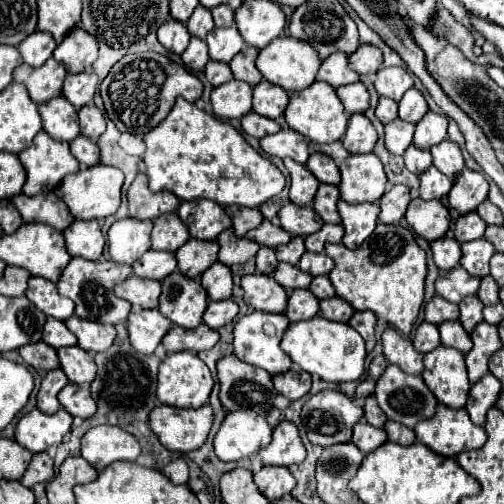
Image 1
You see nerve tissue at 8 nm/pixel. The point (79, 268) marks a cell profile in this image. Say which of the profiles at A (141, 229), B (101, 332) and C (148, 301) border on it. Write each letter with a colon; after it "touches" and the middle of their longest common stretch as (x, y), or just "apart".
A: touches (121, 262)
B: touches (92, 320)
C: touches (120, 296)

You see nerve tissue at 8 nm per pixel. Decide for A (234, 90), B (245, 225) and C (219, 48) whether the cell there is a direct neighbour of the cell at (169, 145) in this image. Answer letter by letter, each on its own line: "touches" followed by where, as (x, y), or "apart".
A: touches (219, 117)
B: touches (241, 206)
C: apart

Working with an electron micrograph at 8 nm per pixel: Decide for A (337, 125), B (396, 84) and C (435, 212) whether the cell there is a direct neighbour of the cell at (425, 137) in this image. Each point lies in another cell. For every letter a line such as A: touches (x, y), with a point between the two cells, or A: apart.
A: apart
B: apart
C: apart

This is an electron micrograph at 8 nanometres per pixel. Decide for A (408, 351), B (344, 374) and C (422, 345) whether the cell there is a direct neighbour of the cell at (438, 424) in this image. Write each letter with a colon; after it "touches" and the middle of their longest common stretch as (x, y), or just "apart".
A: apart
B: apart
C: apart

